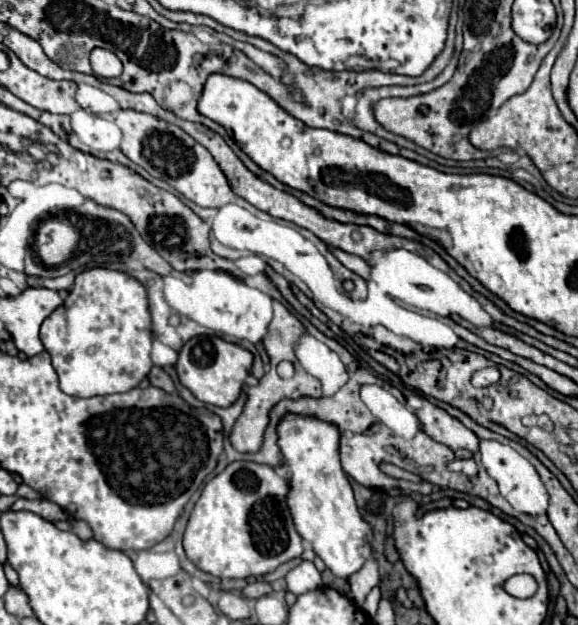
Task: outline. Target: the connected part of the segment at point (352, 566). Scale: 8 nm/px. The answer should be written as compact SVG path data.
M287 413L277 425L277 445L283 463L289 467L287 507L295 521L297 533L313 545L313 551L333 571L333 575L349 579L371 557L373 529L359 513L353 487L343 473L339 459L341 433L319 417Z

